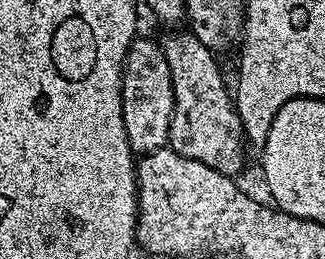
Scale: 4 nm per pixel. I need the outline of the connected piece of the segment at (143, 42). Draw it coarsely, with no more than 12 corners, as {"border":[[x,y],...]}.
{"border":[[134,37],[121,106],[134,154],[166,148],[173,114],[167,55]]}

